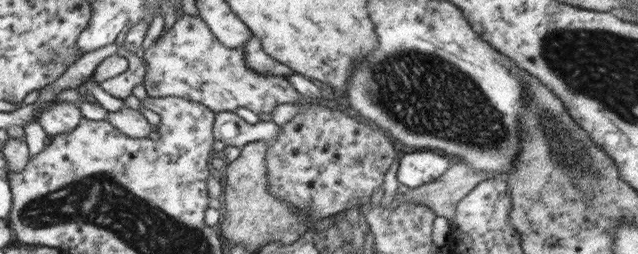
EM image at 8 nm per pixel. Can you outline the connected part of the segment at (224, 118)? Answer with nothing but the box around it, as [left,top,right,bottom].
[213,112,279,148]

